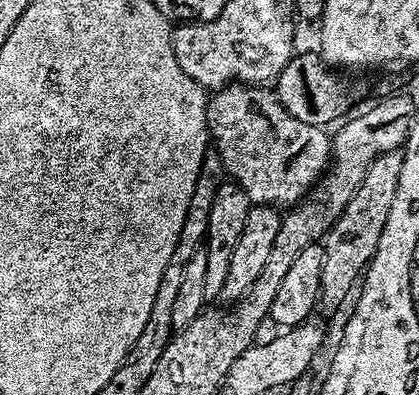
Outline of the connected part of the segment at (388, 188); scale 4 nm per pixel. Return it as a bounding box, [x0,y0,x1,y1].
[320,150,401,308]

